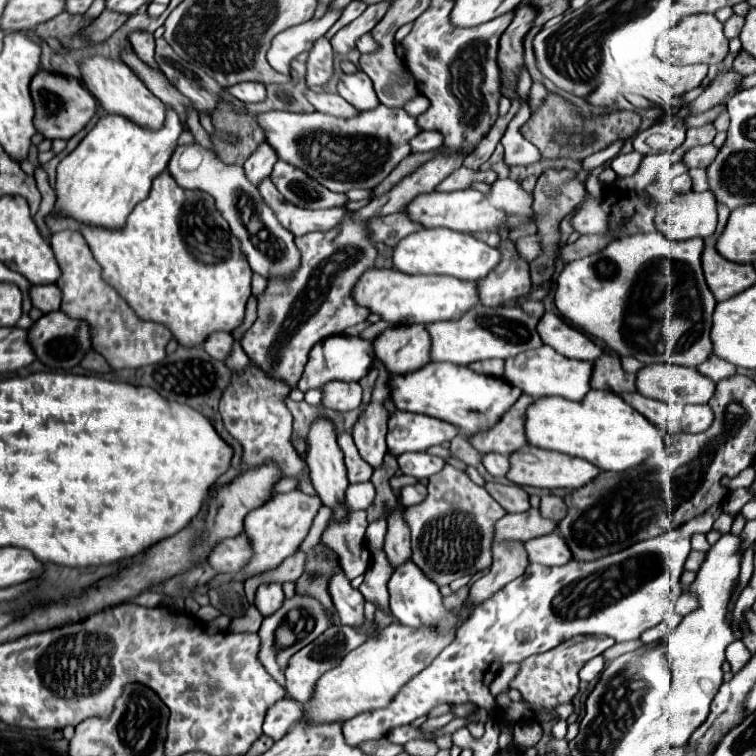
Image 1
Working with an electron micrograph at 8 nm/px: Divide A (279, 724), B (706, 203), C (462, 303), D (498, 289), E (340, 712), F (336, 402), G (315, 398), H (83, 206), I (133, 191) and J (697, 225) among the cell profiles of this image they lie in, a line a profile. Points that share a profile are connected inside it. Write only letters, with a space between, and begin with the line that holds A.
A
B J
C
D
E
F
G
H I

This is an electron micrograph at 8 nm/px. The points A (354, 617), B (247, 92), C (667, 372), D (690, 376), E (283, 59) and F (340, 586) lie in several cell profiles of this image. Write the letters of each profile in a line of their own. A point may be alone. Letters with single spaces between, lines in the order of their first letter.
A F
B
C D
E

